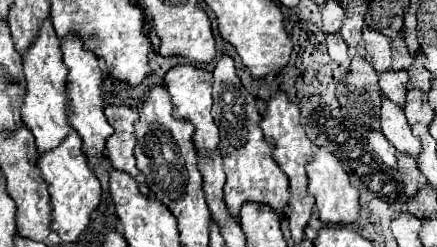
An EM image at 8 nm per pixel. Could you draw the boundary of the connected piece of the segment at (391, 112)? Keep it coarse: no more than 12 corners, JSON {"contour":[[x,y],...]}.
{"contour":[[382,100],[382,134],[398,152],[420,156],[404,110]]}

